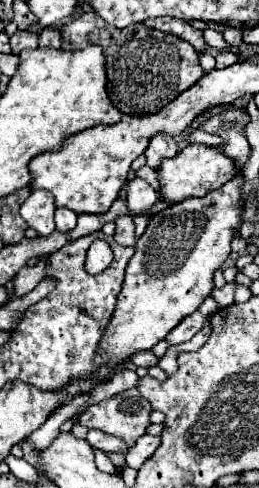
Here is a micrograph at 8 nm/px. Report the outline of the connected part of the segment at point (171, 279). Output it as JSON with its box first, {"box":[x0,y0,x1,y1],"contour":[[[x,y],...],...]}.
{"box":[97,174,243,370],"contour":[[[237,174],[207,196],[177,202],[149,218],[147,230],[137,240],[135,254],[129,260],[113,318],[97,346],[97,368],[107,366],[113,370],[135,352],[151,350],[211,294],[213,272],[231,254],[231,240],[241,226],[241,182],[243,176]]]}

